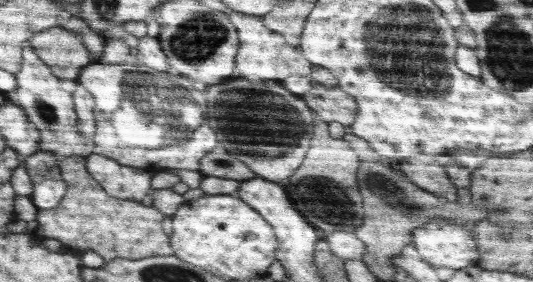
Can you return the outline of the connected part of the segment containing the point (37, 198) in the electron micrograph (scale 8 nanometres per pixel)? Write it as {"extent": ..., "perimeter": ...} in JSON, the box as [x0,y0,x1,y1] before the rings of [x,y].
{"extent":[22,150,67,211],"perimeter":[[[40,150],[22,161],[33,184],[32,202],[38,210],[49,211],[64,198],[67,184],[59,171],[59,162],[52,153]]]}

